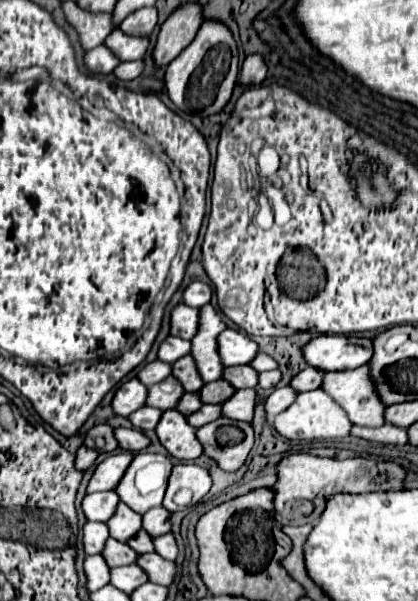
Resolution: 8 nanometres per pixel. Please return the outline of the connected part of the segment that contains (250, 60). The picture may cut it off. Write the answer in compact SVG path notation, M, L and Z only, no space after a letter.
M252 53L244 59L238 81L244 85L260 85L266 79L266 73L268 73L268 65L264 57L258 53Z

